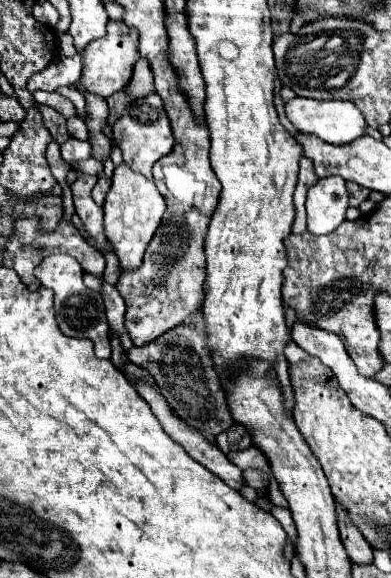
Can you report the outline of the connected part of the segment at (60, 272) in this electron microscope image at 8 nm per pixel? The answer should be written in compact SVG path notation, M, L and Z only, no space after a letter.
M49 255L37 265L35 269L37 279L41 285L51 287L55 293L55 317L59 329L67 337L81 337L91 339L95 343L95 355L99 359L111 357L111 343L109 343L109 325L105 319L105 305L101 301L101 295L97 291L91 291L83 283L83 269L75 261L75 257L69 255Z

